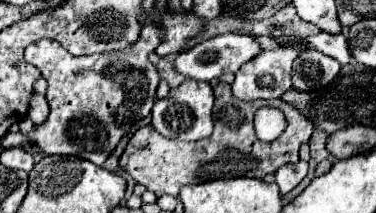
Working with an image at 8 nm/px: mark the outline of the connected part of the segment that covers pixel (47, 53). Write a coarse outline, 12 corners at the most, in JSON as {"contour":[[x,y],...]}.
{"contour":[[160,30],[134,46],[72,56],[26,48],[48,82],[44,154],[104,166],[146,118],[160,76]]}

